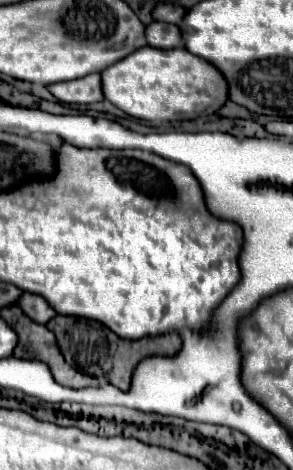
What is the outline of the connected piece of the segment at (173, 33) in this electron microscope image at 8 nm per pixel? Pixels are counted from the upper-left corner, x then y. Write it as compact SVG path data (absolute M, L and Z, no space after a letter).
M152 22L146 26L146 42L152 48L180 48L182 36L176 24Z

